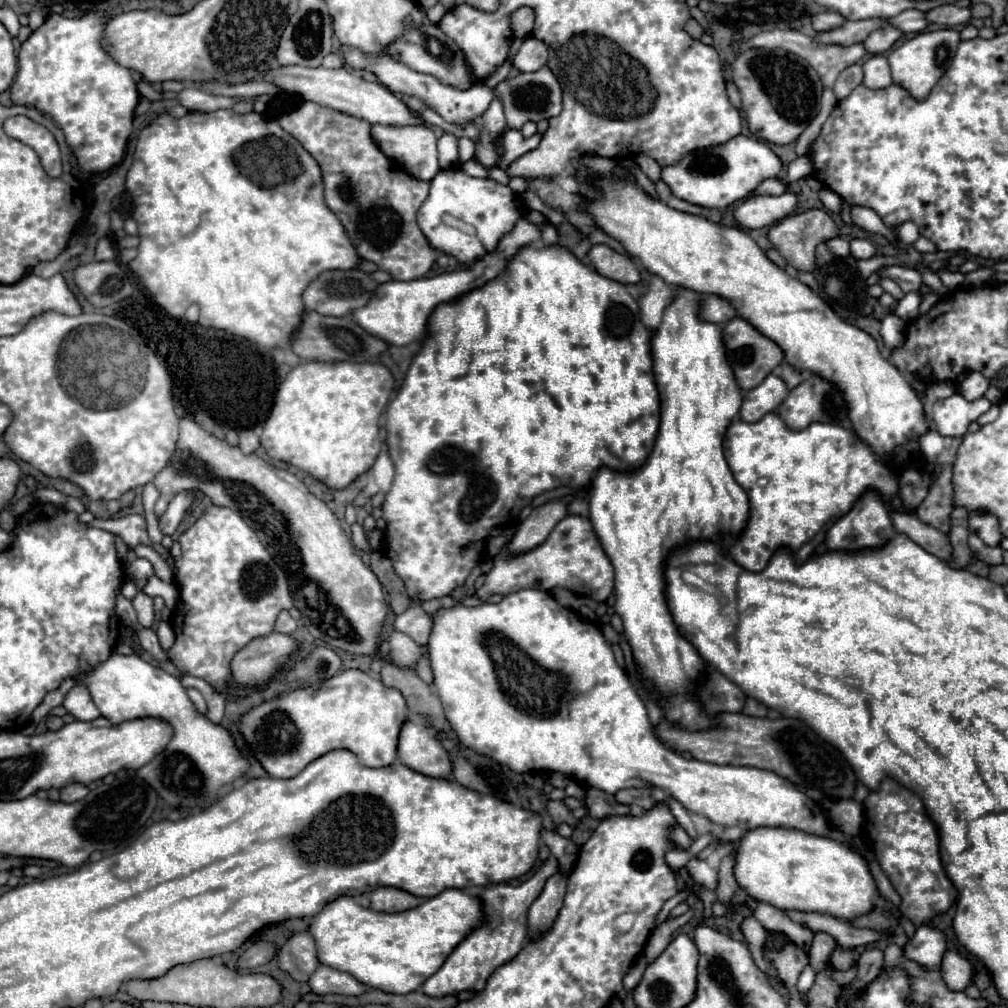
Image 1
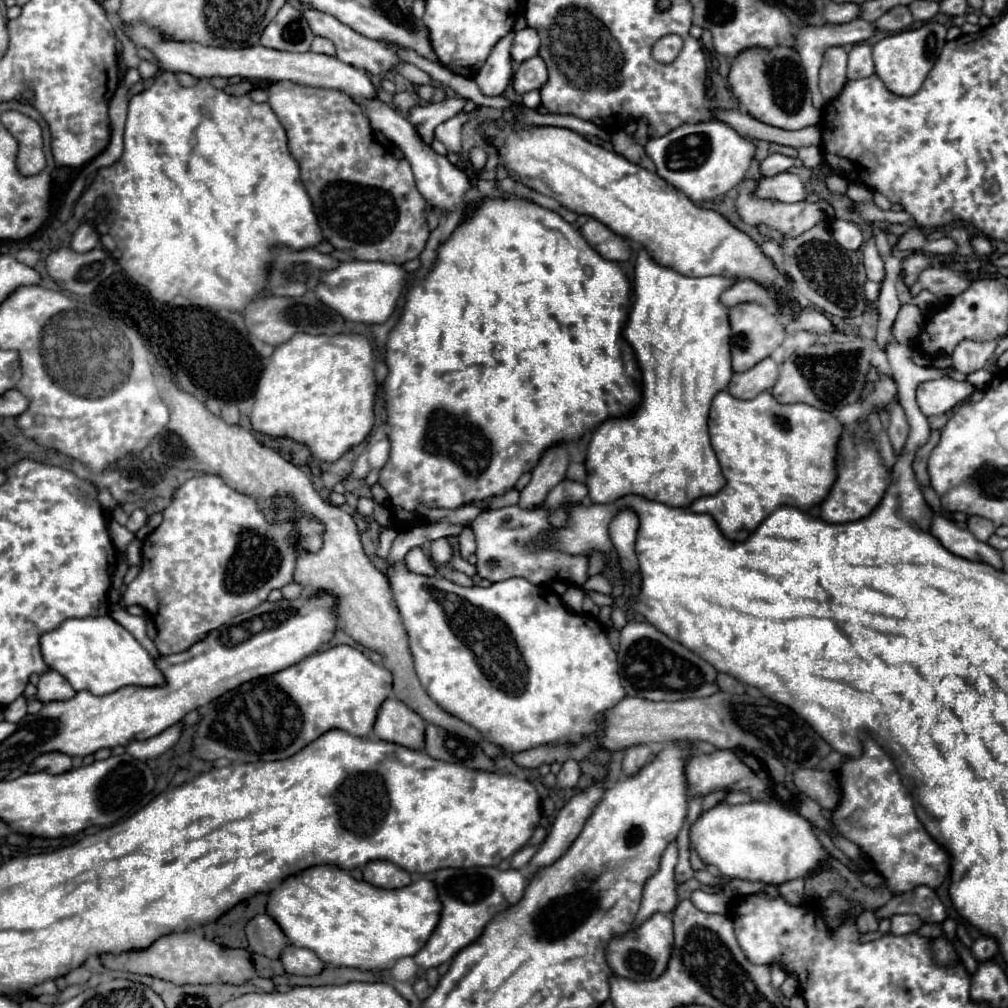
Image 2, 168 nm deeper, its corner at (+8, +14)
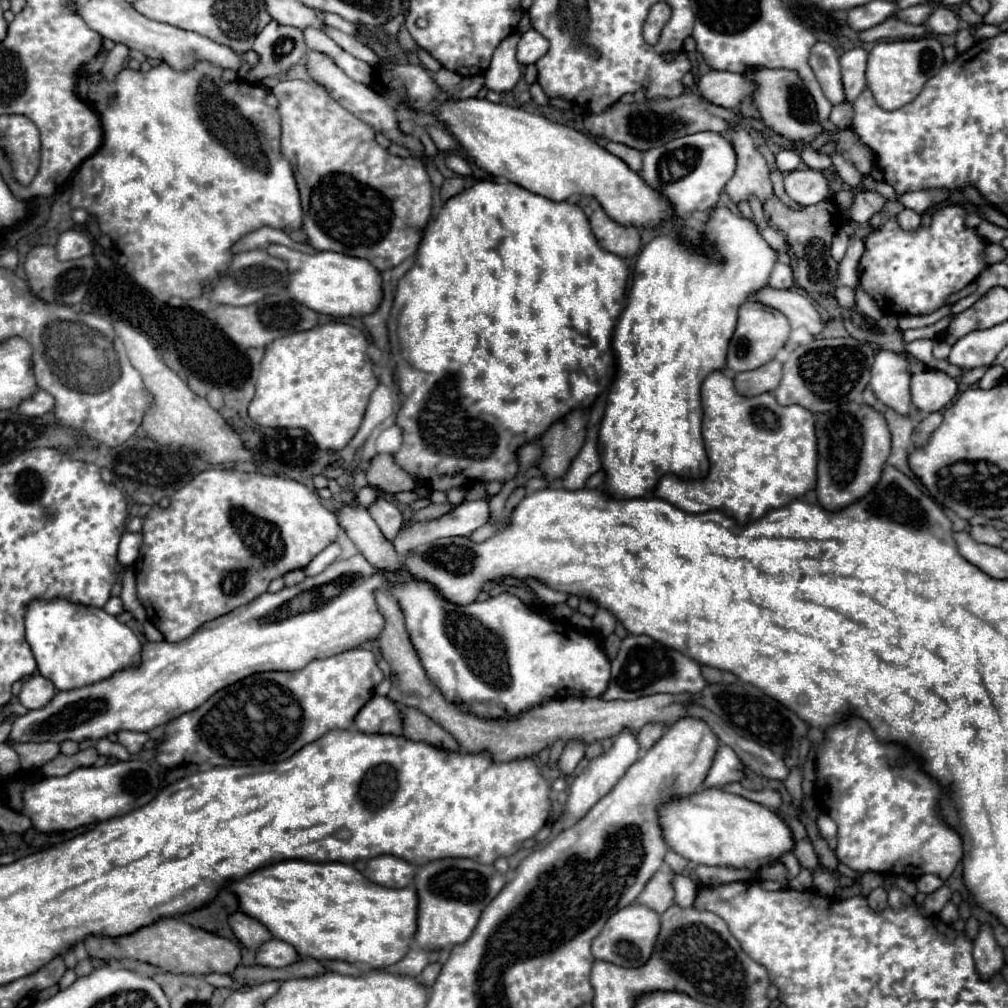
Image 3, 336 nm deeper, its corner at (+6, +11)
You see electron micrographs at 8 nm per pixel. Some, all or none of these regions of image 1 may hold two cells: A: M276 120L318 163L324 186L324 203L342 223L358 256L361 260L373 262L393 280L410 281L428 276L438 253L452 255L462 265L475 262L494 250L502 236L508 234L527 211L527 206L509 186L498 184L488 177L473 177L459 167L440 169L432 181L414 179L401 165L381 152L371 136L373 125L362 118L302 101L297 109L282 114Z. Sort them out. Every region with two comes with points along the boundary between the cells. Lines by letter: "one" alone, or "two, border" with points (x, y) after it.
A: two, border (429, 181), (428, 193), (419, 205), (416, 213), (416, 222), (427, 241), (438, 252)

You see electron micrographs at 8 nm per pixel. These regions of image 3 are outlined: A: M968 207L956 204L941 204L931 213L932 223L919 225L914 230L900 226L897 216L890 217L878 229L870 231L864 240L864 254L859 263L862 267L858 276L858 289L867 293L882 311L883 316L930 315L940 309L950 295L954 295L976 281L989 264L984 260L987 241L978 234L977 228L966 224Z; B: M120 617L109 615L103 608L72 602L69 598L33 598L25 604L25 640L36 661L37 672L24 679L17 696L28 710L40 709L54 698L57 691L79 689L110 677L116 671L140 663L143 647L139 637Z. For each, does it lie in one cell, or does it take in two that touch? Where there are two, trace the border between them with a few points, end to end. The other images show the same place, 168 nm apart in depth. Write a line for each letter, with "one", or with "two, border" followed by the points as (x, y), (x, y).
A: one
B: two, border (37, 672), (45, 676), (56, 691)

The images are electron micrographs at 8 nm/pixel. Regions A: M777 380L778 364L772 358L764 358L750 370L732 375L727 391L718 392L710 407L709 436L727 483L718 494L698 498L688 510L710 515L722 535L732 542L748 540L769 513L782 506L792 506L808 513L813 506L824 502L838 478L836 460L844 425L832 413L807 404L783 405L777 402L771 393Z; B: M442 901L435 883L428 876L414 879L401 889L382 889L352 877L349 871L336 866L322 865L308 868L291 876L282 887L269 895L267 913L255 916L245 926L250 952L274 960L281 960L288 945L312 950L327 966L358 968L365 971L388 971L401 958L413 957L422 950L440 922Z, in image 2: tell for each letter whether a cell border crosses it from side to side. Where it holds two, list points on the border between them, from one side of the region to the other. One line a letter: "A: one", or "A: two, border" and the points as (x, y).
A: two, border (726, 391), (739, 399), (751, 399), (762, 391), (770, 391)
B: two, border (267, 912), (281, 927), (291, 944)

